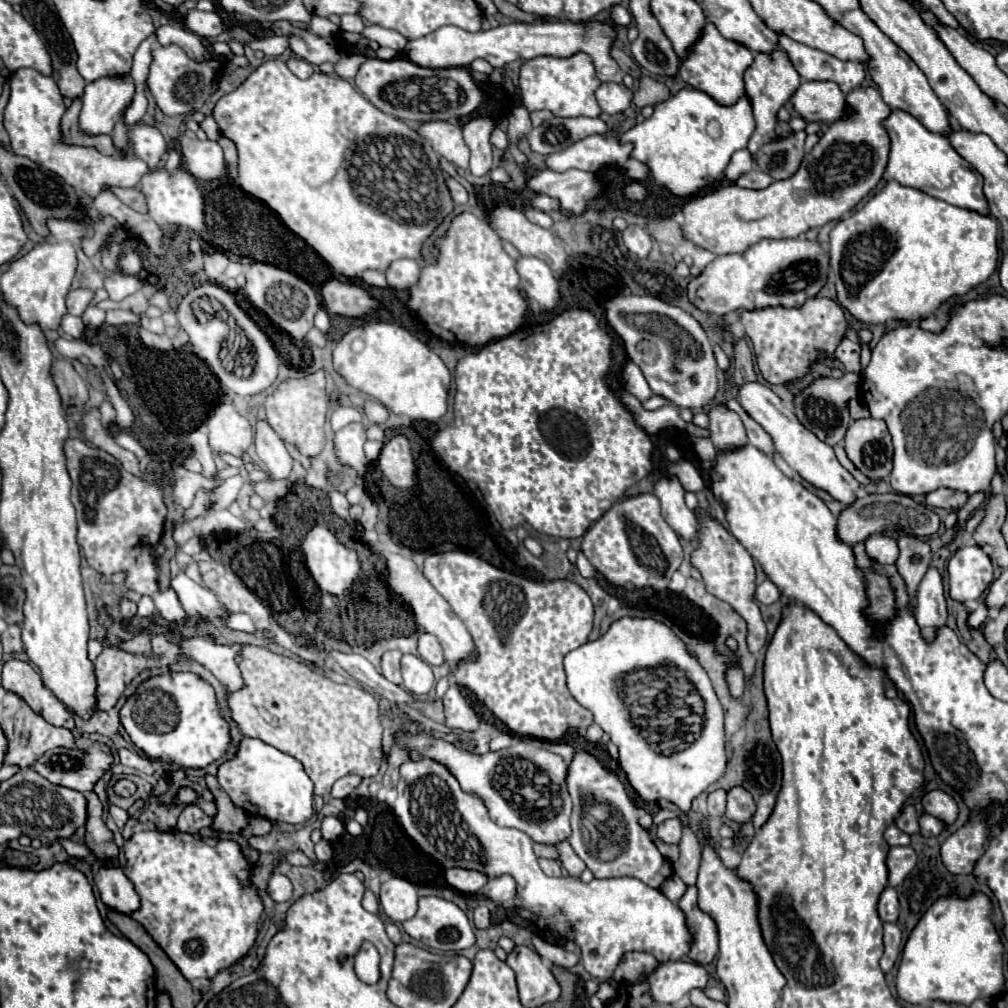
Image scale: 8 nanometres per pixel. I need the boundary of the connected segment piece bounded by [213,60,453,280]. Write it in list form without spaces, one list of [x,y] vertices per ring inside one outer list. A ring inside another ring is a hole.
[[[267,60],[267,62],[263,62],[263,64],[261,64],[261,66],[259,66],[259,68],[257,68],[257,70],[255,70],[255,72],[253,72],[253,74],[251,74],[251,76],[249,76],[249,78],[247,78],[247,80],[245,80],[245,82],[243,82],[243,84],[241,84],[241,86],[239,86],[239,88],[237,88],[237,90],[235,90],[235,92],[231,92],[231,94],[227,94],[227,96],[223,96],[223,98],[221,98],[221,100],[219,100],[219,102],[217,102],[217,106],[215,106],[215,110],[213,110],[213,118],[215,118],[215,120],[217,120],[217,124],[219,124],[219,130],[221,130],[221,134],[223,134],[223,136],[227,136],[227,138],[231,138],[231,140],[233,140],[233,142],[235,142],[235,144],[237,144],[237,150],[239,150],[239,168],[237,168],[237,170],[239,170],[239,186],[241,186],[241,188],[243,188],[243,190],[245,190],[245,192],[249,192],[249,194],[251,194],[251,196],[255,196],[255,198],[259,198],[259,200],[263,200],[263,202],[265,202],[265,204],[267,204],[267,206],[269,206],[269,208],[273,208],[273,210],[275,210],[275,212],[277,212],[277,214],[279,214],[279,216],[281,216],[281,220],[283,220],[283,222],[285,222],[285,224],[287,224],[287,226],[289,226],[289,228],[291,228],[291,230],[293,230],[293,232],[295,232],[295,234],[297,234],[297,236],[301,236],[301,238],[303,238],[303,240],[305,240],[305,242],[307,242],[307,244],[309,244],[309,246],[313,246],[313,250],[315,250],[315,252],[317,252],[317,254],[319,254],[319,256],[321,256],[321,258],[323,258],[323,260],[325,260],[325,262],[329,262],[329,264],[331,264],[331,268],[333,268],[333,270],[335,270],[335,274],[339,274],[339,276],[345,276],[345,278],[351,278],[351,280],[353,280],[353,278],[359,278],[359,276],[361,276],[361,274],[363,274],[363,272],[365,272],[365,270],[379,270],[379,272],[385,272],[385,270],[387,270],[387,268],[389,268],[389,264],[391,264],[391,262],[395,262],[395,260],[399,260],[399,258],[413,258],[413,260],[423,260],[423,250],[425,250],[425,246],[427,246],[427,242],[429,242],[429,236],[431,236],[431,234],[433,234],[433,232],[435,232],[435,228],[437,228],[437,224],[441,224],[441,222],[443,222],[443,218],[445,218],[445,216],[449,216],[449,214],[451,214],[451,212],[453,212],[453,198],[451,198],[451,196],[449,196],[449,190],[447,190],[447,186],[445,186],[445,176],[443,176],[443,170],[441,170],[441,166],[439,166],[439,156],[437,156],[437,154],[435,154],[435,152],[433,152],[433,148],[431,148],[431,144],[429,144],[429,142],[427,142],[427,140],[425,140],[425,138],[423,138],[423,136],[421,136],[421,134],[417,134],[417,132],[415,132],[415,130],[413,130],[413,128],[411,128],[411,132],[409,132],[409,126],[407,126],[407,124],[405,124],[405,122],[401,122],[401,120],[397,120],[397,118],[393,118],[393,116],[387,116],[387,114],[383,114],[383,112],[381,112],[381,110],[377,110],[377,108],[375,108],[375,106],[373,106],[373,104],[371,104],[371,102],[369,102],[369,100],[367,100],[367,98],[363,98],[363,94],[359,94],[359,92],[357,92],[357,88],[355,88],[355,86],[351,86],[351,84],[349,84],[349,82],[347,82],[347,80],[343,80],[343,78],[339,78],[339,76],[327,76],[327,74],[323,74],[323,72],[315,72],[315,74],[313,74],[313,76],[311,76],[311,78],[307,78],[307,80],[299,80],[299,78],[297,78],[297,76],[295,76],[295,74],[293,74],[293,72],[291,72],[291,70],[289,70],[289,68],[287,68],[287,64],[285,64],[285,62],[283,62],[283,60]],[[363,138],[365,138],[365,140],[367,140],[367,146],[369,146],[369,164],[365,164],[365,166],[363,166],[363,168],[357,168],[357,170],[353,170],[353,174],[351,174],[351,170],[349,170],[349,160],[343,160],[343,156],[345,156],[345,150],[347,150],[347,148],[349,148],[349,146],[351,146],[351,144],[353,144],[353,142],[355,142],[355,140],[363,140]]]

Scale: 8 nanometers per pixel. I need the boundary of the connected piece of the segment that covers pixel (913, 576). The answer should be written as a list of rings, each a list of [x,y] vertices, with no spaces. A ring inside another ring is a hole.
[[[901,536],[897,540],[897,544],[899,544],[901,554],[899,554],[899,560],[895,566],[901,572],[901,576],[905,578],[909,596],[915,598],[915,590],[929,568],[931,550],[929,550],[927,542],[919,540],[915,536]]]

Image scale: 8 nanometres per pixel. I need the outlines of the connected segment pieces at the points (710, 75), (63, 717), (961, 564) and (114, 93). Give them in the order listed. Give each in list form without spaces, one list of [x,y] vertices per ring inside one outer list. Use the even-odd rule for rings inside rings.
[[[707,24],[701,40],[693,44],[687,60],[681,62],[679,76],[683,78],[683,82],[687,82],[695,90],[709,94],[715,102],[723,106],[733,106],[741,96],[745,96],[743,74],[749,68],[749,64],[753,64],[753,52],[749,48],[723,38],[713,24]]]
[[[17,658],[7,660],[3,664],[1,686],[9,692],[19,694],[31,706],[31,710],[41,714],[49,724],[63,726],[67,730],[75,728],[73,716],[67,706],[61,704],[61,700],[57,700],[57,696],[53,696],[49,688],[45,688],[39,672],[35,672],[29,662]]]
[[[979,546],[959,548],[949,560],[949,596],[957,602],[977,600],[993,582],[989,556]]]
[[[129,74],[99,78],[85,86],[81,98],[83,108],[79,114],[79,128],[89,136],[111,134],[115,122],[121,120],[121,112],[131,104],[135,86]]]

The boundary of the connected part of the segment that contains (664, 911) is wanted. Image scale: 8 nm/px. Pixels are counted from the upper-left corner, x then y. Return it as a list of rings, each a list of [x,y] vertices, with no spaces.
[[[407,760],[401,766],[401,780],[397,784],[397,800],[395,800],[395,816],[403,826],[405,834],[431,858],[435,858],[443,868],[467,868],[483,872],[487,878],[497,878],[503,874],[513,876],[517,882],[517,896],[515,908],[525,910],[533,922],[543,920],[549,928],[561,934],[565,940],[573,940],[581,948],[581,962],[585,970],[593,976],[603,980],[611,980],[617,964],[627,952],[649,952],[659,962],[679,960],[691,948],[691,934],[685,926],[685,916],[671,902],[661,890],[655,890],[643,884],[637,878],[607,878],[597,880],[593,878],[589,884],[581,882],[575,876],[559,876],[551,878],[545,876],[537,864],[537,856],[533,854],[533,840],[517,830],[517,828],[503,828],[497,826],[489,814],[485,804],[463,792],[455,776],[435,760]]]

